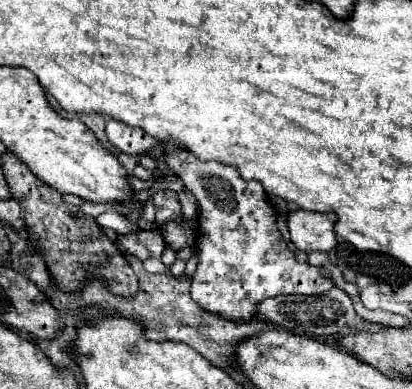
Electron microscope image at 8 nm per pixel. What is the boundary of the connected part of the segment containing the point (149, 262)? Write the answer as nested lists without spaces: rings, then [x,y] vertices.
[[[147,258],[147,260],[143,262],[143,266],[145,266],[145,270],[151,272],[151,274],[169,274],[169,270],[163,266],[163,262],[161,262],[159,258]]]

